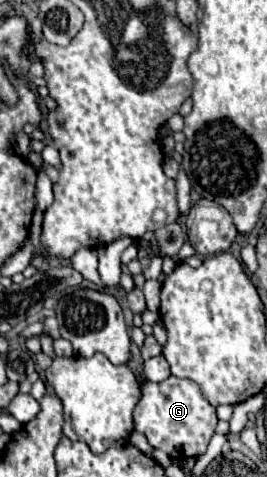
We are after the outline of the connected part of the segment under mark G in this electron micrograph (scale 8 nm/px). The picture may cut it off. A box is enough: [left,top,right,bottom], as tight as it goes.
[133,376,215,460]

